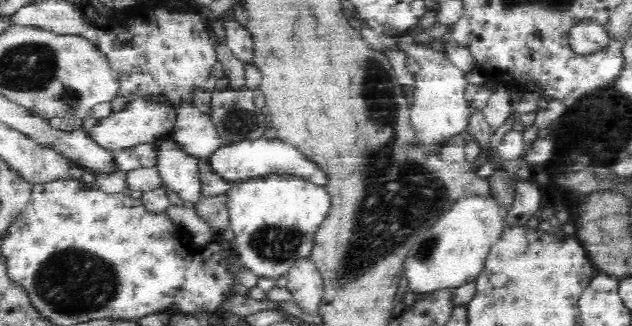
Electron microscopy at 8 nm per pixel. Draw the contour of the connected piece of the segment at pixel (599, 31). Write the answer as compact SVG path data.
M581 21L569 29L568 44L575 54L591 56L608 47L609 35L599 23Z

